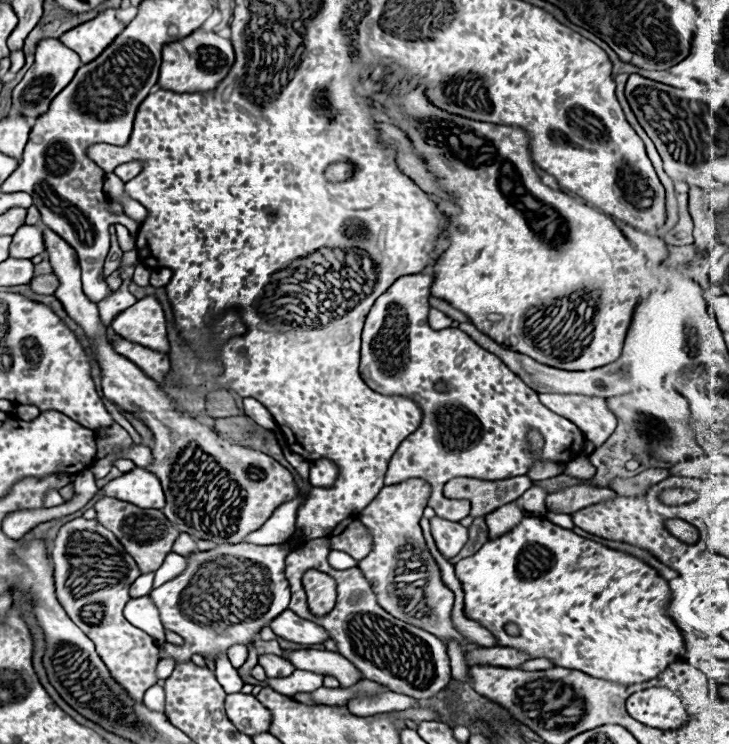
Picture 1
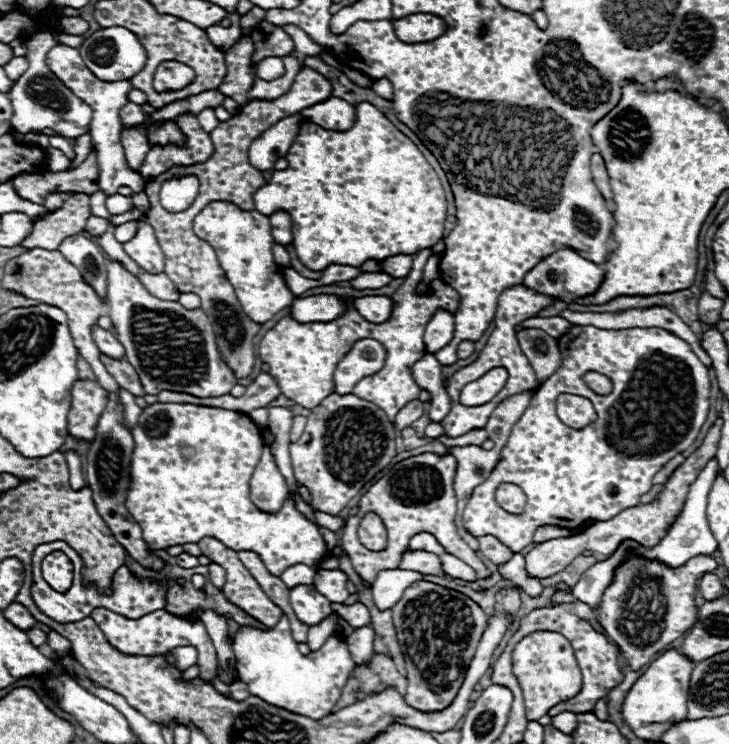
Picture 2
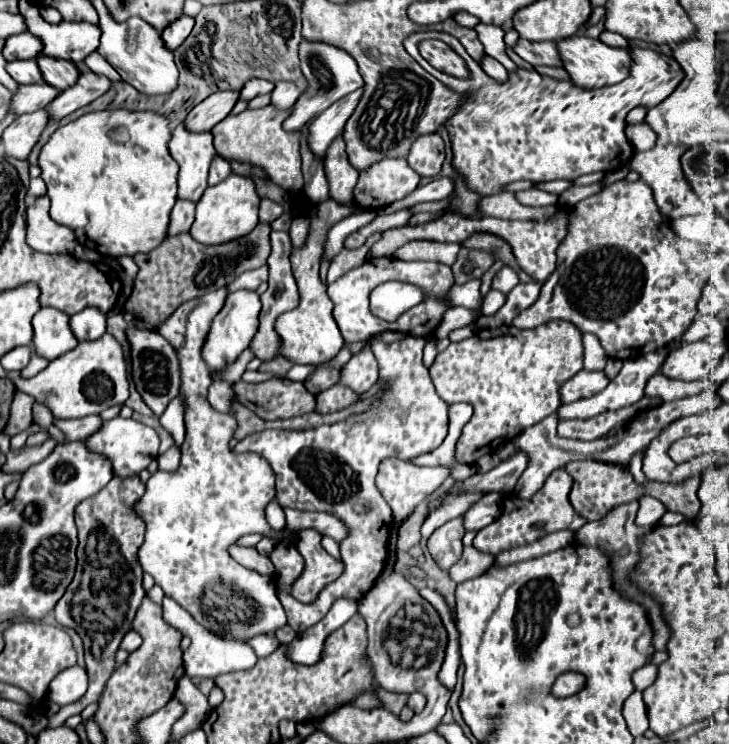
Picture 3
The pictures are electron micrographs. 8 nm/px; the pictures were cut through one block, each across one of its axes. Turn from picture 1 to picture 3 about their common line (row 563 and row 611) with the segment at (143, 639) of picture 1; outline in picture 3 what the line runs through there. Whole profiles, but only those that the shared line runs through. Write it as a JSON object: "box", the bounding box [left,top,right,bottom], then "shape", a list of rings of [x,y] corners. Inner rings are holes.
{"box":[48,476,146,728],"shape":[[[138,476],[128,478],[128,480],[112,478],[110,484],[106,484],[96,496],[92,496],[88,500],[82,500],[76,506],[76,526],[78,526],[78,538],[80,538],[78,568],[76,568],[76,576],[70,582],[66,594],[54,606],[54,616],[56,616],[56,622],[60,626],[74,628],[80,634],[80,638],[84,642],[86,670],[88,670],[88,680],[90,682],[88,682],[88,692],[80,700],[72,702],[68,706],[62,706],[52,718],[48,718],[50,728],[62,726],[68,716],[80,714],[88,704],[98,702],[98,698],[100,698],[100,694],[104,690],[104,684],[106,684],[106,680],[108,680],[108,676],[110,676],[110,672],[114,668],[114,652],[118,650],[124,634],[130,630],[134,614],[136,614],[136,610],[140,606],[140,600],[146,594],[146,590],[142,588],[142,568],[138,564],[138,548],[144,542],[146,524],[134,512],[134,504],[144,496],[145,490],[145,483],[140,482]]]}

